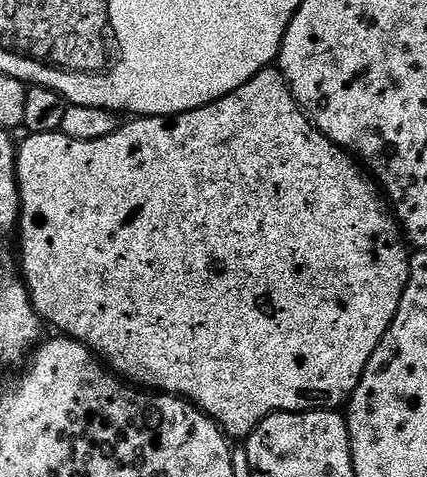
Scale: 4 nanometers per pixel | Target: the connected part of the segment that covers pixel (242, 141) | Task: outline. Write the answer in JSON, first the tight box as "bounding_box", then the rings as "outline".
{"bounding_box":[16,67,411,438],"outline":[[[270,67],[264,69],[259,75],[255,75],[246,85],[231,91],[223,99],[219,99],[210,105],[204,105],[198,109],[192,109],[190,113],[175,113],[168,117],[147,117],[138,116],[130,120],[130,123],[122,124],[111,135],[94,141],[83,139],[71,139],[66,133],[30,133],[25,142],[16,146],[17,154],[17,192],[21,195],[21,215],[19,218],[19,234],[21,233],[21,269],[20,276],[25,285],[29,288],[29,298],[35,307],[35,311],[41,316],[42,322],[54,325],[54,330],[60,331],[64,336],[85,345],[93,350],[94,354],[112,372],[126,382],[140,387],[145,391],[156,391],[159,393],[172,393],[175,397],[184,397],[192,405],[196,405],[211,420],[217,422],[221,429],[230,438],[248,438],[249,434],[257,428],[258,423],[273,413],[306,413],[308,409],[331,409],[340,410],[342,406],[352,397],[355,387],[359,387],[359,379],[383,335],[387,335],[387,327],[395,319],[399,311],[399,303],[403,299],[403,291],[407,287],[409,278],[409,259],[411,256],[410,246],[403,236],[403,230],[386,198],[379,192],[378,186],[367,176],[366,170],[344,149],[338,149],[332,141],[328,141],[319,132],[312,121],[305,115],[304,109],[298,105],[289,90],[280,68]]]}

